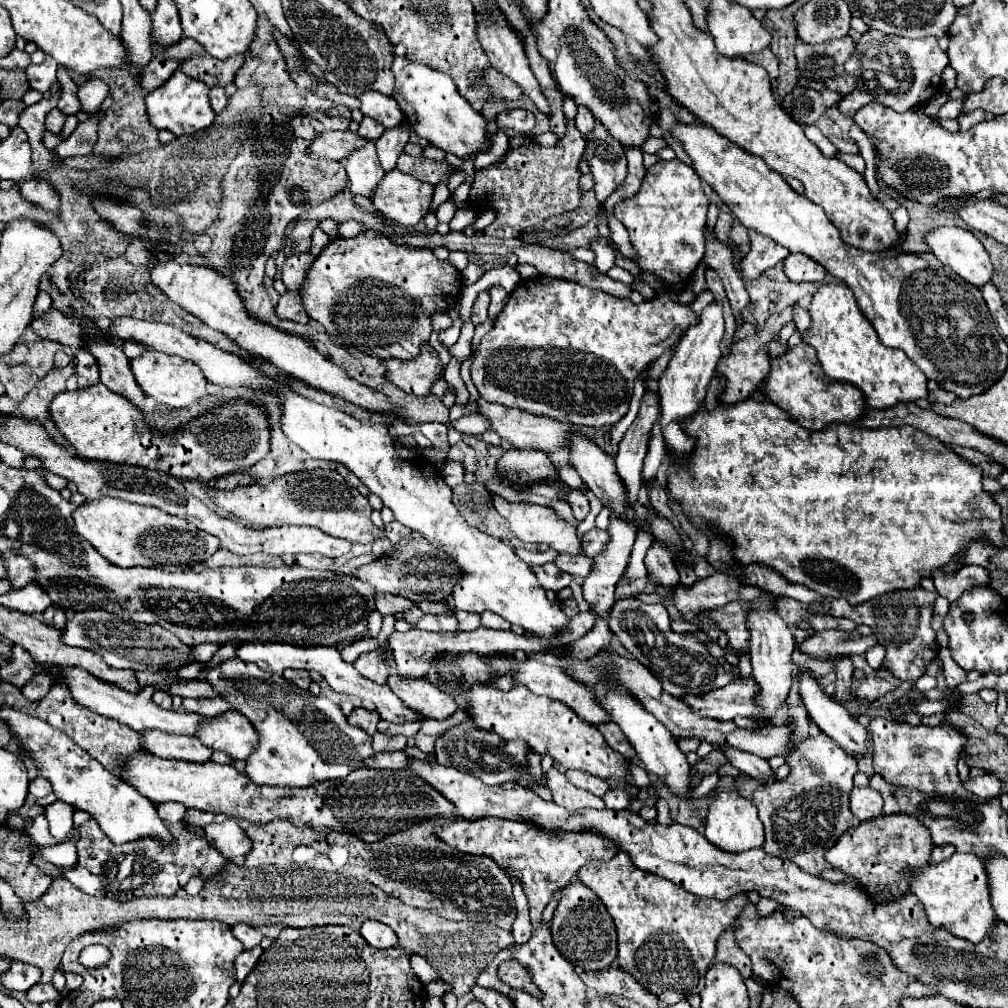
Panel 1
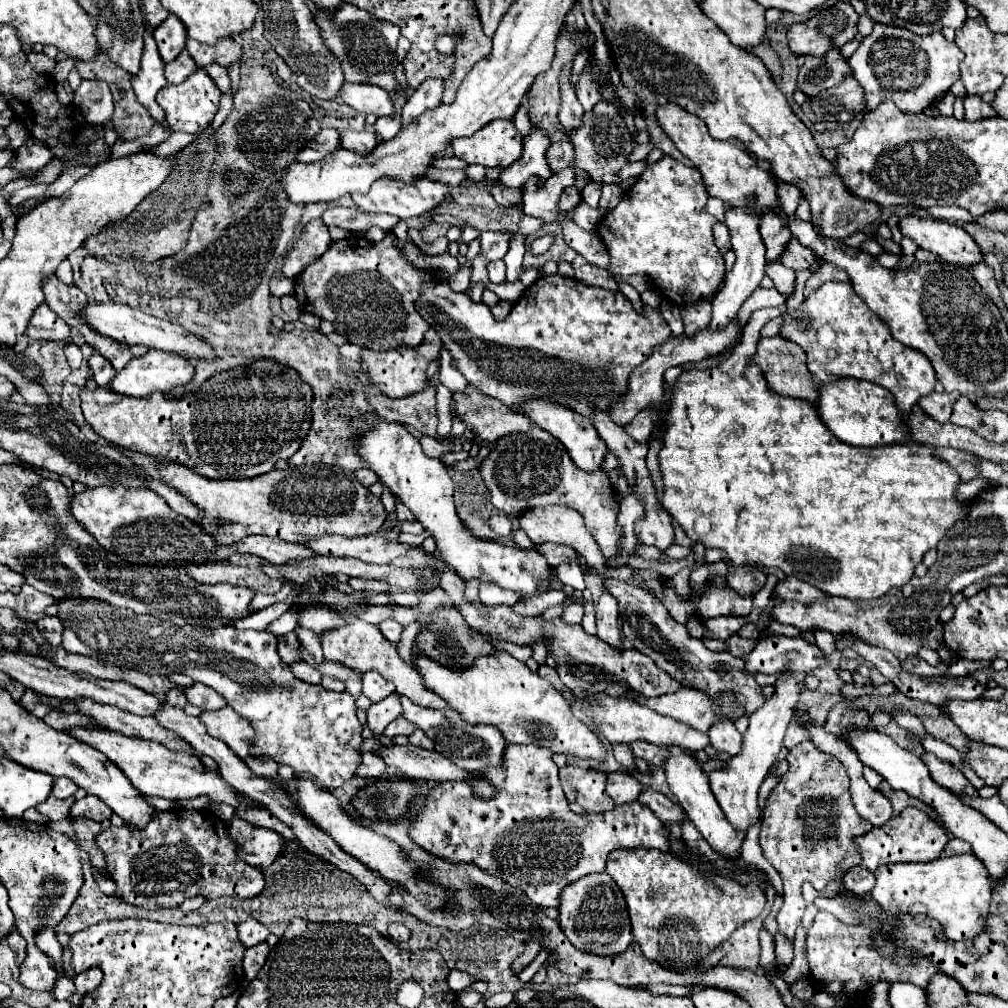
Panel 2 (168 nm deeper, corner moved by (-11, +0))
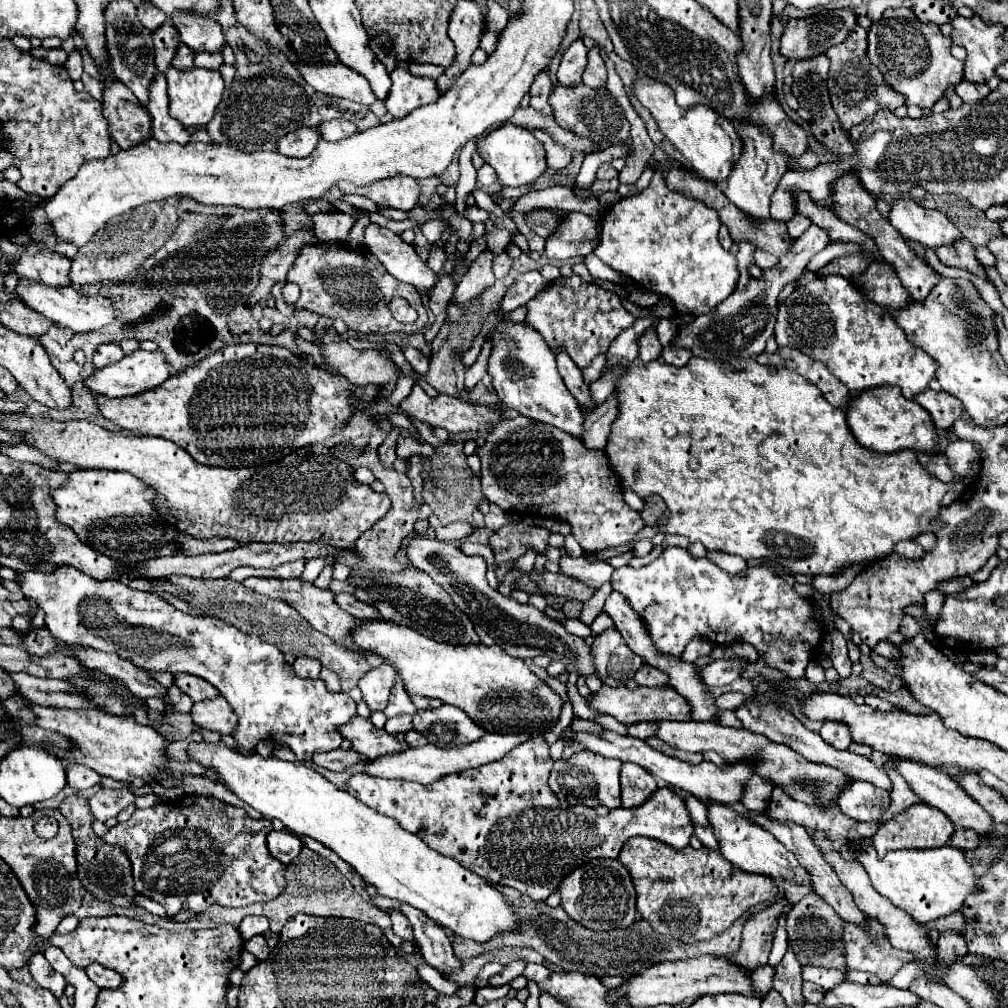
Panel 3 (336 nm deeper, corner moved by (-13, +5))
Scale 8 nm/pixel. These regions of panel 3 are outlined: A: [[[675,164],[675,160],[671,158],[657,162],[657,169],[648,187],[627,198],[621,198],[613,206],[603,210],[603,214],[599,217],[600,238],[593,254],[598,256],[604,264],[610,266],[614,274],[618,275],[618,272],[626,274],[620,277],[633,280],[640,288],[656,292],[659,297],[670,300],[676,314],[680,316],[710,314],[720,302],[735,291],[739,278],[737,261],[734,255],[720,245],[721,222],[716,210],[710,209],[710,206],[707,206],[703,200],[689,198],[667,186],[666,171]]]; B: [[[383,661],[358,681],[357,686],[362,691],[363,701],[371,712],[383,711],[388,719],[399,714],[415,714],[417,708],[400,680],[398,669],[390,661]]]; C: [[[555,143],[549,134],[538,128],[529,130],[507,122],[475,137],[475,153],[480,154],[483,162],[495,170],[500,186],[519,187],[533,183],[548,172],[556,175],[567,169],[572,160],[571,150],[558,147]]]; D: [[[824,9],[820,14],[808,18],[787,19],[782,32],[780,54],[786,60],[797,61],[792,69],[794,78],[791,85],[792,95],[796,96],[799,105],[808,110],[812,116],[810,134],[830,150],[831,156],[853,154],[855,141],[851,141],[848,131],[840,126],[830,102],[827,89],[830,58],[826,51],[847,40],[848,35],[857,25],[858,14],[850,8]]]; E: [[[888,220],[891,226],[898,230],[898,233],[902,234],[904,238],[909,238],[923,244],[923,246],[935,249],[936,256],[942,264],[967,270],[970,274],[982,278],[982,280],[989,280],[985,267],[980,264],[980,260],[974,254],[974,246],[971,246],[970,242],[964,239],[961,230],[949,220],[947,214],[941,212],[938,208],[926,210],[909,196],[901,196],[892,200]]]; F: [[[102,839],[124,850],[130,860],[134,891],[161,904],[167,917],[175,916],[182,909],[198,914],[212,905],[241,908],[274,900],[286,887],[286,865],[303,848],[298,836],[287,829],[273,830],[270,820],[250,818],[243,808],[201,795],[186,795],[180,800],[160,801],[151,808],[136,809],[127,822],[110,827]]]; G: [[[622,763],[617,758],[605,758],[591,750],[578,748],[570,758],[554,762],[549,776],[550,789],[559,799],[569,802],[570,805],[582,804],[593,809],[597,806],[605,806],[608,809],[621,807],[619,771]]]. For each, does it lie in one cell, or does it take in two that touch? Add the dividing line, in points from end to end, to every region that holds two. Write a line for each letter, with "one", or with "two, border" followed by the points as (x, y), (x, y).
A: one
B: two, border (399, 680), (391, 687), (386, 704), (382, 708), (383, 710)
C: two, border (530, 130), (542, 143), (545, 163), (549, 171)
D: two, border (825, 53), (802, 58), (797, 61)
E: two, border (963, 239), (955, 244), (940, 245), (935, 249)
F: two, border (272, 830), (266, 835), (266, 848), (275, 859), (285, 865)
G: one

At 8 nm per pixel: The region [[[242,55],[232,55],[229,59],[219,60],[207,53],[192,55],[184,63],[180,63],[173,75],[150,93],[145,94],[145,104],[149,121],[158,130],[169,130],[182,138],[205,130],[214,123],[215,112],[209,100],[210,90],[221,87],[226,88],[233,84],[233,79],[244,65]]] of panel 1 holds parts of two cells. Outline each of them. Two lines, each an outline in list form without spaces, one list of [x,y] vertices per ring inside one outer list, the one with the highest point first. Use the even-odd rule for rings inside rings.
[[[207,53],[192,55],[180,68],[185,75],[205,83],[209,90],[216,87],[226,88],[233,84],[233,79],[244,65],[245,58],[242,55],[232,55],[229,59],[219,60]]]
[[[177,68],[161,87],[145,94],[147,115],[151,125],[158,130],[171,131],[176,135],[176,138],[205,130],[214,123],[216,116],[211,107],[209,92],[209,87],[206,87],[205,83],[190,78],[183,73],[181,68]]]

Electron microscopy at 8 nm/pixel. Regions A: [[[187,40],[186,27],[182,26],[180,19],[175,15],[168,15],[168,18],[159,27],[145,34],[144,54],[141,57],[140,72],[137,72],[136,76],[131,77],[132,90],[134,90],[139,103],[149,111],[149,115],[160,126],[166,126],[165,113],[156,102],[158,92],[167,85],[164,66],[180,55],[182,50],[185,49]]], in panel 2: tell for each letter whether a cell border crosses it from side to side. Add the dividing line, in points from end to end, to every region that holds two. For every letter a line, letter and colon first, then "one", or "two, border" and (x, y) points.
A: two, border (149, 32), (154, 39), (157, 51), (164, 64)

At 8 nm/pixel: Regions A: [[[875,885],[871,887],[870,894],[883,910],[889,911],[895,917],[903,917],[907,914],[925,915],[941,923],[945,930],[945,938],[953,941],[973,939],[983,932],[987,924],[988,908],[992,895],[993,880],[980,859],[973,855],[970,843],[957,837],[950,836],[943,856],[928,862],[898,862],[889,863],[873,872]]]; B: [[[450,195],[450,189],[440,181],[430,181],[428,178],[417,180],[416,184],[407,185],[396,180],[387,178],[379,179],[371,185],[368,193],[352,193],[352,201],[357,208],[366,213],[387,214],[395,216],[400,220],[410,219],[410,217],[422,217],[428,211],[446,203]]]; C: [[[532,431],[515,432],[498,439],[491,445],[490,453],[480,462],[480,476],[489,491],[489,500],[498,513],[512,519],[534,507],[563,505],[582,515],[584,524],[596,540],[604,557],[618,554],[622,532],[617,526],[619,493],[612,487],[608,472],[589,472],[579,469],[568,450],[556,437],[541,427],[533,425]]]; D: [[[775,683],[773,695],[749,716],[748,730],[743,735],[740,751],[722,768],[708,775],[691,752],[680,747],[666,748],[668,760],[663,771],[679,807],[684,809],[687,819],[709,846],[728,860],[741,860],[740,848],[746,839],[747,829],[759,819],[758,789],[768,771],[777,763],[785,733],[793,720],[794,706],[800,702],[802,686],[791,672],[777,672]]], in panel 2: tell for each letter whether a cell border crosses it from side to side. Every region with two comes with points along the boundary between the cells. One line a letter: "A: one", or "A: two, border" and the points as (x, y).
A: two, border (971, 852), (957, 854), (943, 856)
B: one
C: one
D: two, border (708, 775), (709, 789), (719, 804), (725, 818), (738, 830), (746, 831)

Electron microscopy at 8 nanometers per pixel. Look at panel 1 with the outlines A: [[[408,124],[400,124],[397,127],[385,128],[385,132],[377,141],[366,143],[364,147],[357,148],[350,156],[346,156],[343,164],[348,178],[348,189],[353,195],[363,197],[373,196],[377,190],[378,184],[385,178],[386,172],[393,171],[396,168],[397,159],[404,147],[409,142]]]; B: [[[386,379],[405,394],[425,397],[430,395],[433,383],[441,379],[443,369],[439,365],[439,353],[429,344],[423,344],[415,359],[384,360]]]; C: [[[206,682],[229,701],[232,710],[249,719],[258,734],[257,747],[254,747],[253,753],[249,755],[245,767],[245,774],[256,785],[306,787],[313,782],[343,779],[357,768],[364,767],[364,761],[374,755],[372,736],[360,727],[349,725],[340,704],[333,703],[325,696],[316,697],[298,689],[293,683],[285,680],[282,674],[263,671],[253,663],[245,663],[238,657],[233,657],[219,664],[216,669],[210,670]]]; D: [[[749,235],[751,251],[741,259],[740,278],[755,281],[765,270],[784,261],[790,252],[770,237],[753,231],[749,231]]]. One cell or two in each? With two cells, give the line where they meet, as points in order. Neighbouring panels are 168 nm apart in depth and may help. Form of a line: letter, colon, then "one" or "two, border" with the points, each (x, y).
A: two, border (374, 142), (380, 166), (386, 171)
B: one
C: one
D: one

